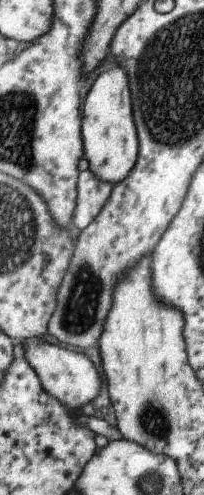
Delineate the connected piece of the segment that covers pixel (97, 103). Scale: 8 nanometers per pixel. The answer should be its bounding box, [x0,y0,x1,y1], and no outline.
[82,65,140,187]

